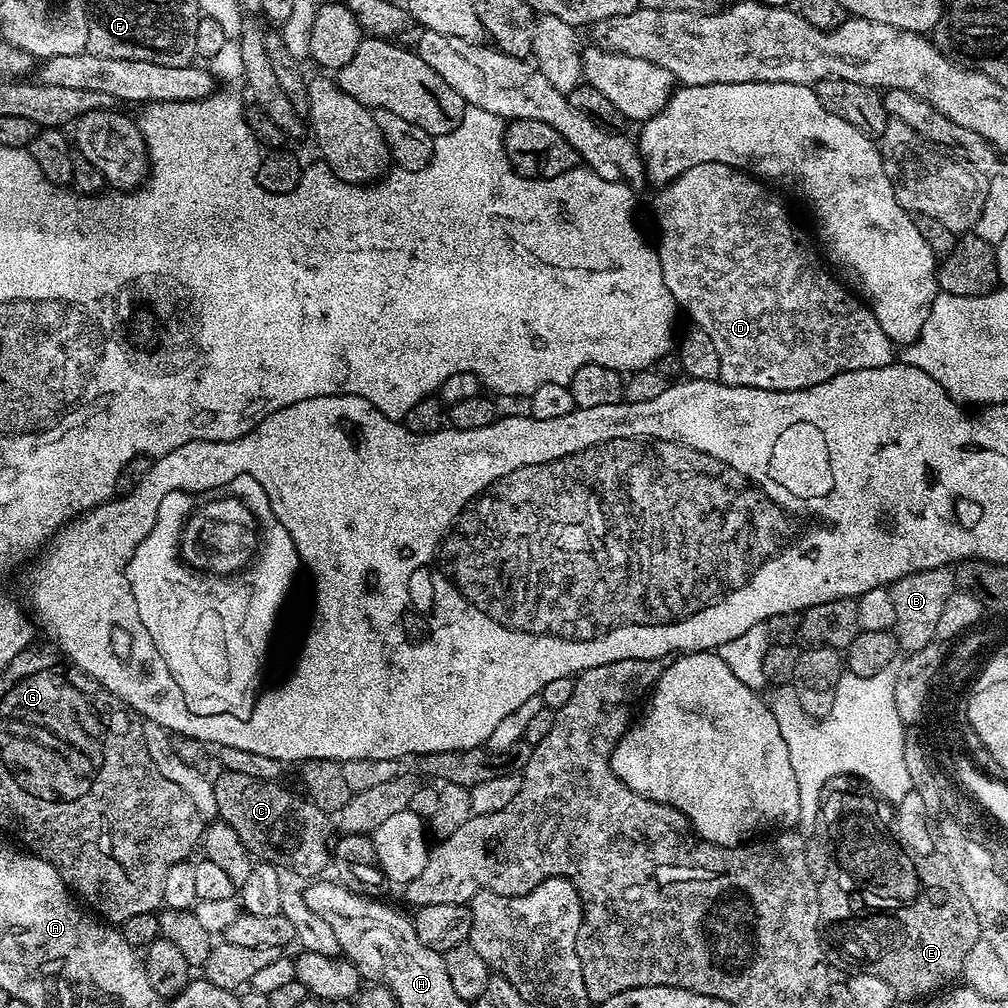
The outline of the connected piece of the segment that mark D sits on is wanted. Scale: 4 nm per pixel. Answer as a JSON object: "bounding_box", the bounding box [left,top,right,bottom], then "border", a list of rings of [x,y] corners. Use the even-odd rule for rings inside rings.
{"bounding_box":[656,164,893,392],"border":[[[699,164],[690,166],[690,170],[686,170],[681,176],[674,178],[657,191],[660,193],[656,196],[656,228],[660,231],[658,251],[662,262],[662,278],[666,278],[666,290],[670,290],[677,305],[683,311],[684,308],[688,311],[688,316],[692,319],[691,323],[697,328],[706,330],[710,334],[710,338],[714,338],[714,346],[718,349],[718,358],[720,359],[720,380],[739,388],[789,392],[790,390],[818,386],[843,372],[874,370],[893,363],[893,342],[890,338],[886,338],[886,330],[882,330],[882,326],[878,326],[878,318],[874,318],[871,307],[859,295],[851,296],[831,276],[833,273],[822,263],[821,253],[818,251],[813,237],[811,240],[792,221],[787,206],[771,190],[773,191],[767,183],[761,182],[757,177],[741,169],[731,168],[725,164]]]}

